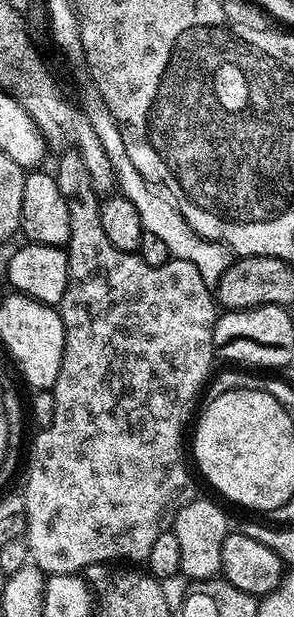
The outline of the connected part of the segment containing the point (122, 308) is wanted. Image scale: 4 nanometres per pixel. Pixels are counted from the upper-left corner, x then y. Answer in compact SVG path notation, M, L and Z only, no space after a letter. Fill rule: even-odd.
M67 146L61 151L62 154L58 158L58 167L52 170L56 184L60 184L60 192L64 196L64 204L68 204L68 220L72 220L72 232L68 243L68 253L70 255L70 271L68 272L68 288L64 292L60 303L60 313L62 323L64 324L64 356L60 364L60 376L54 385L54 399L56 400L56 412L52 416L52 424L37 431L38 435L34 438L34 443L29 443L28 458L30 454L30 463L25 463L24 474L26 470L26 494L24 493L24 509L26 511L26 528L24 531L24 543L29 551L29 557L32 559L33 565L39 566L43 574L49 576L51 574L78 574L85 571L87 566L96 564L97 562L113 563L115 560L125 560L129 554L139 554L144 560L148 556L148 552L152 548L152 540L156 540L156 536L164 528L162 522L162 513L167 512L171 495L174 490L178 490L178 486L182 486L182 470L188 466L188 458L182 455L182 433L186 430L186 421L190 418L190 409L194 406L194 401L198 398L198 393L202 390L202 385L206 382L206 377L210 374L210 369L216 363L216 351L214 348L214 325L218 322L220 313L219 307L216 305L215 295L212 293L212 288L208 284L204 284L204 276L200 276L200 272L196 272L196 264L188 264L188 260L180 260L179 258L171 258L169 262L153 266L144 261L136 252L129 254L128 252L120 252L120 248L114 247L108 241L108 235L104 233L104 228L100 224L100 208L102 207L100 196L92 188L92 180L88 177L88 167L84 165L84 160L80 160L80 152L75 146Z

